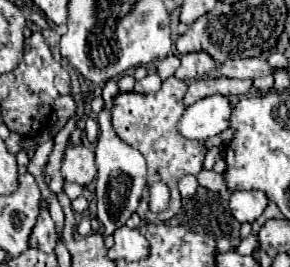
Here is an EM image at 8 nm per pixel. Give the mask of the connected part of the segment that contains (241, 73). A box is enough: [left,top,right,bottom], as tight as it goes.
[216,57,274,79]

